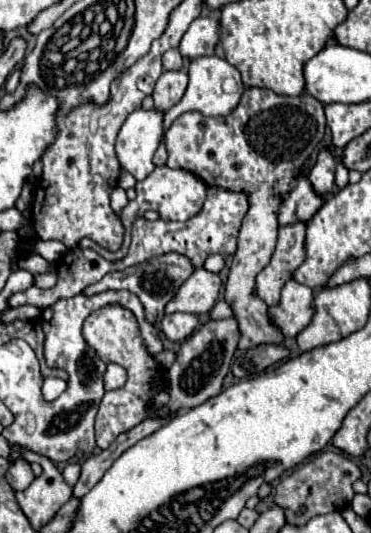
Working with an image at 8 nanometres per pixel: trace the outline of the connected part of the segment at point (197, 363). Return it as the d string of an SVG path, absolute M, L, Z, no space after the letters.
M234 317L218 319L218 321L206 321L198 331L194 331L180 347L174 365L168 369L168 389L170 389L170 401L156 411L156 415L166 417L172 411L178 409L192 409L200 403L208 401L212 395L220 393L222 381L230 369L234 351L238 347L240 329L238 321Z

